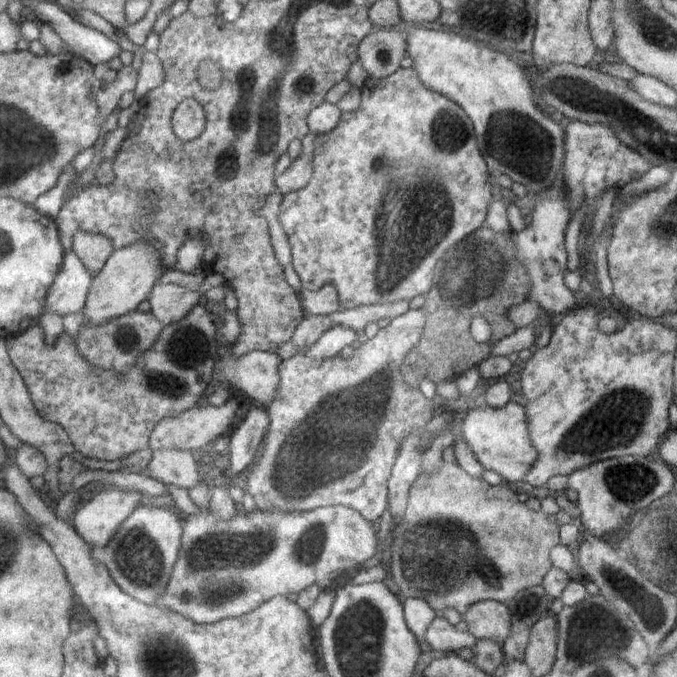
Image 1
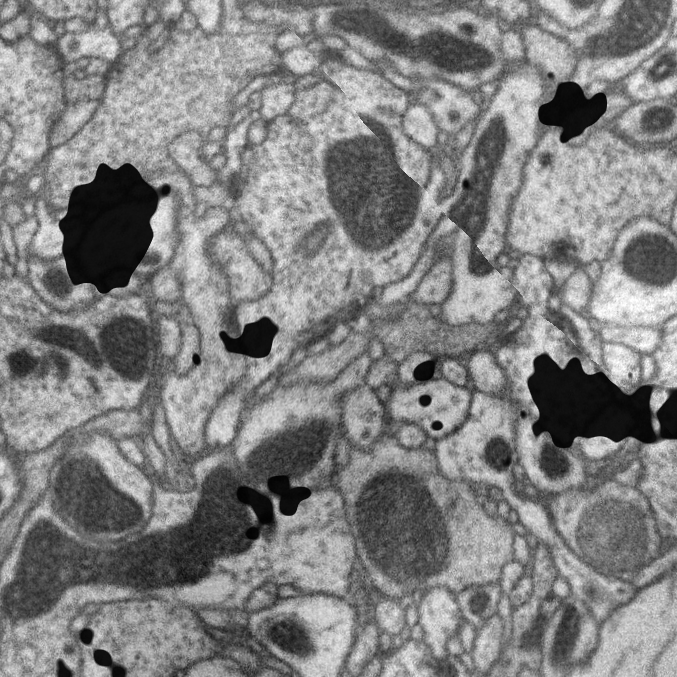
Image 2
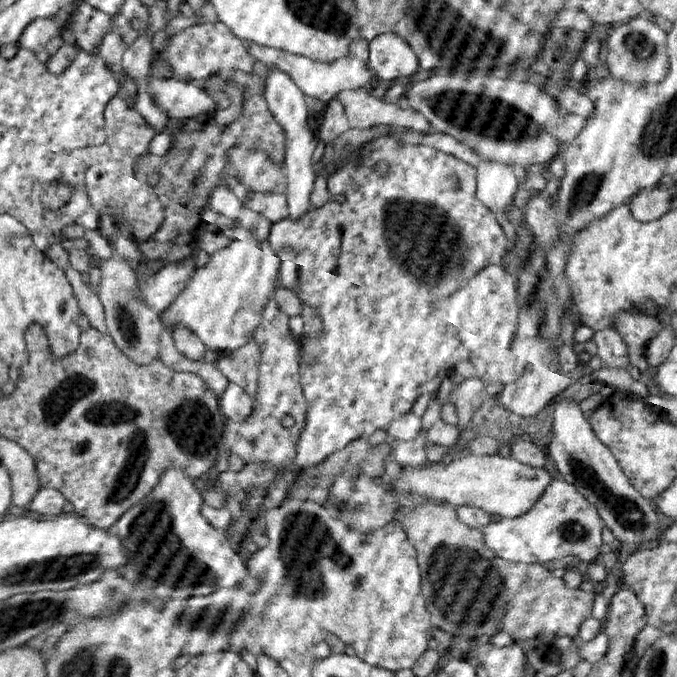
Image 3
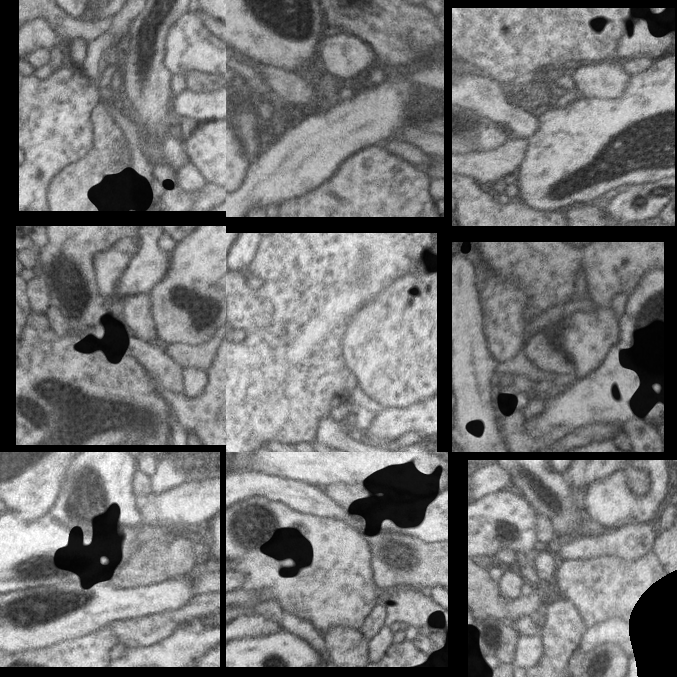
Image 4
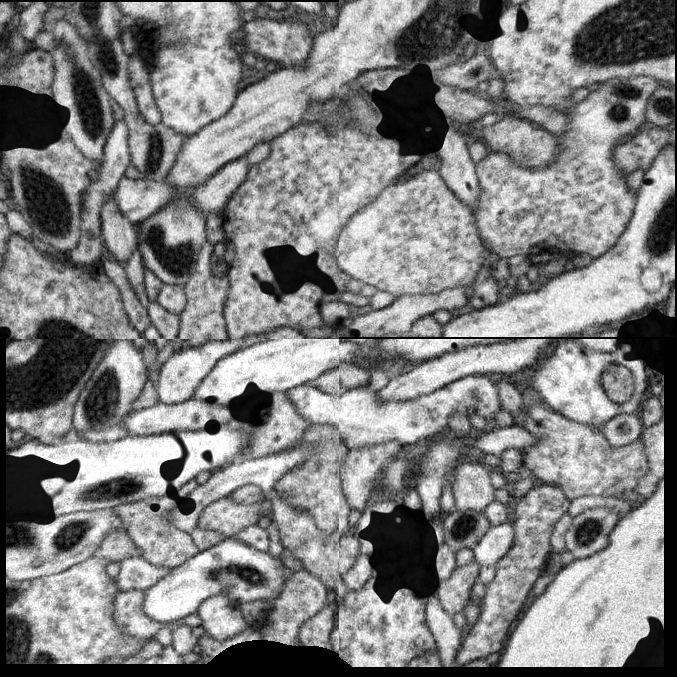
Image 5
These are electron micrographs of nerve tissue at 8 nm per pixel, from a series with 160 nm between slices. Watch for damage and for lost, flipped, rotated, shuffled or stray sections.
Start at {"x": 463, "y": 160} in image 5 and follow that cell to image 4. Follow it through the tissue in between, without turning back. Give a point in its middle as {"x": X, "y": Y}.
{"x": 549, "y": 493}

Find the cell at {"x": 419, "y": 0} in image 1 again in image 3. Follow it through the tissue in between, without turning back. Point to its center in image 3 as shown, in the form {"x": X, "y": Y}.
{"x": 389, "y": 57}

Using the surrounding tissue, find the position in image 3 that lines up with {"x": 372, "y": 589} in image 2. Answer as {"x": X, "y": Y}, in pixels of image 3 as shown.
{"x": 437, "y": 657}

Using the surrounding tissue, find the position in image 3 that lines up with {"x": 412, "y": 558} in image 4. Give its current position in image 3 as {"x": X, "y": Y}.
{"x": 479, "y": 585}

